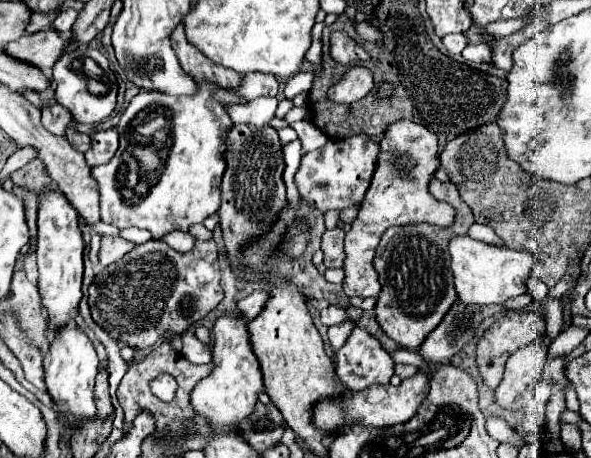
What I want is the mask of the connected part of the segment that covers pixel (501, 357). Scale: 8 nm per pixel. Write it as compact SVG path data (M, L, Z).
M510 312L506 314L504 318L496 320L488 330L486 334L480 338L478 342L478 350L476 350L476 362L480 366L480 374L484 378L484 382L490 386L490 388L496 388L498 382L502 380L502 370L506 366L506 358L510 354L514 354L518 348L524 348L526 346L526 338L528 338L528 344L532 343L538 336L544 334L546 330L546 318L542 314L533 314L531 312Z

